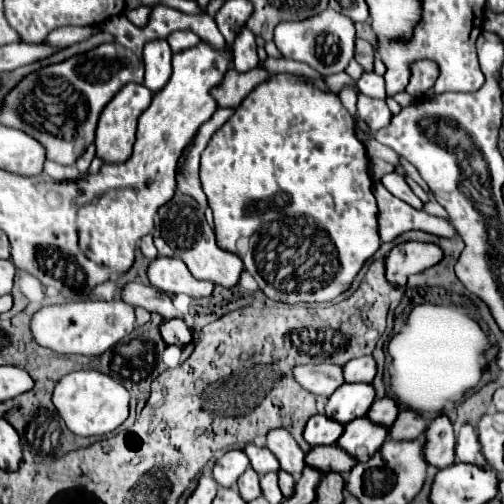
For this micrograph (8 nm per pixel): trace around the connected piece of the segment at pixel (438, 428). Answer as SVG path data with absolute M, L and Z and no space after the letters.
M440 415L434 419L428 429L426 429L426 461L438 469L450 467L456 463L456 435L454 435L454 425L446 415Z

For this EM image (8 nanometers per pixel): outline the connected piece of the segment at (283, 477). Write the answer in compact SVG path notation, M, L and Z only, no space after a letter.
M278 471L278 477L280 477L280 491L286 497L290 497L290 493L294 493L294 477L286 471Z

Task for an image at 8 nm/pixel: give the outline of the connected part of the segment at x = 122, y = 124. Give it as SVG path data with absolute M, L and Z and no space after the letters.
M128 83L126 87L122 87L118 91L118 95L104 107L98 127L96 127L96 155L104 161L104 163L124 163L130 159L132 155L132 147L136 141L136 123L138 117L144 113L144 109L150 105L152 95L144 85L136 85L136 83Z

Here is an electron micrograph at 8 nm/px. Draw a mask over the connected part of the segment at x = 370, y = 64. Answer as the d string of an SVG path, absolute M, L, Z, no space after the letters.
M358 39L356 41L356 55L354 59L364 67L364 71L372 71L374 69L374 47L372 43L364 41L364 39Z

